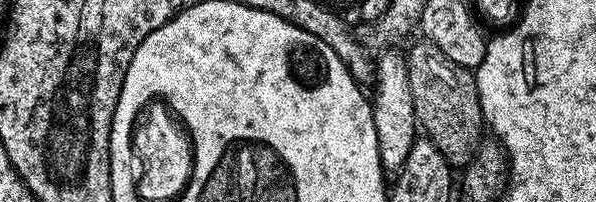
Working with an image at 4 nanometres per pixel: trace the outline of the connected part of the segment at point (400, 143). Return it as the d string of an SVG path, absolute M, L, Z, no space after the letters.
M387 51L377 58L376 72L372 82L372 104L374 122L376 123L376 139L380 143L380 159L382 170L387 175L396 175L404 167L404 159L408 159L408 151L412 151L412 143L419 136L418 116L412 103L412 91L408 87L408 67L405 56L400 52Z

